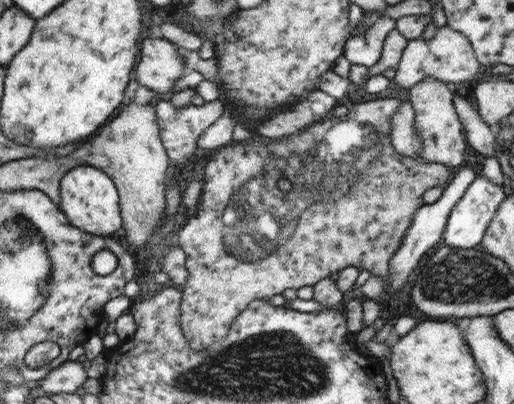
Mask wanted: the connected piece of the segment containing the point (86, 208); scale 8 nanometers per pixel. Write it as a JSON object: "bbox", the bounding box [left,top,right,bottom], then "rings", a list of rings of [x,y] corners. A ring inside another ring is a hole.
{"bbox":[60,165,124,237],"rings":[[[79,165],[71,169],[61,180],[61,196],[60,208],[73,227],[101,237],[111,237],[119,228],[124,228],[118,186],[99,167]]]}

